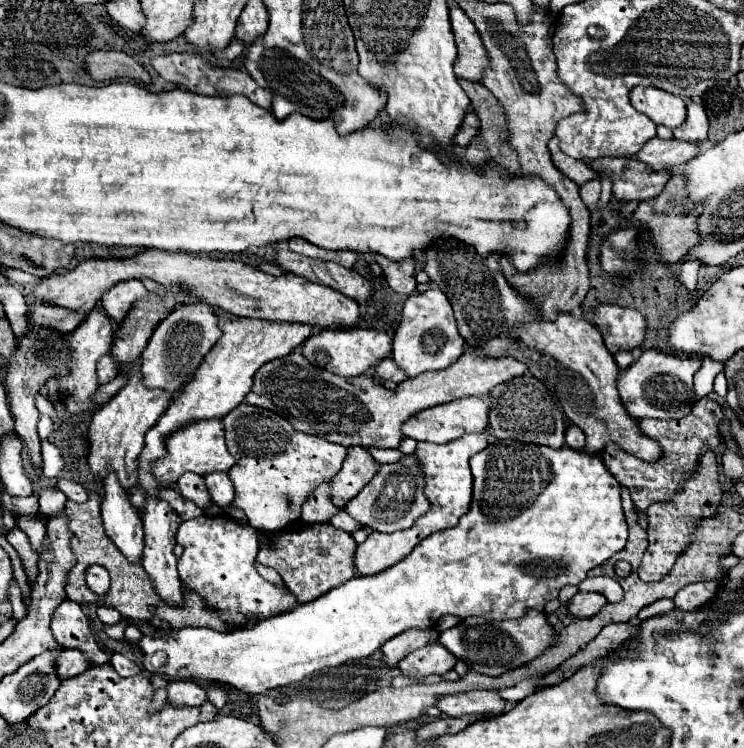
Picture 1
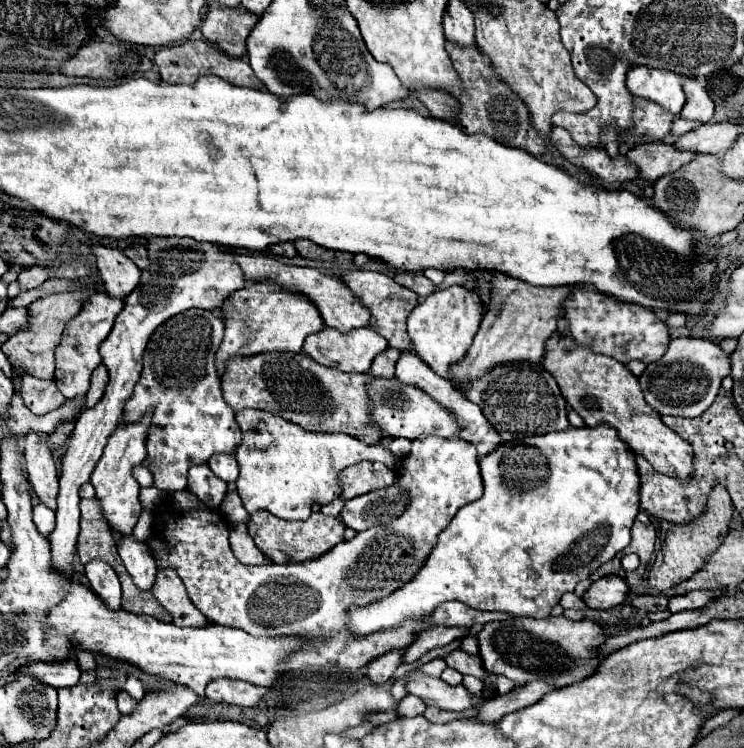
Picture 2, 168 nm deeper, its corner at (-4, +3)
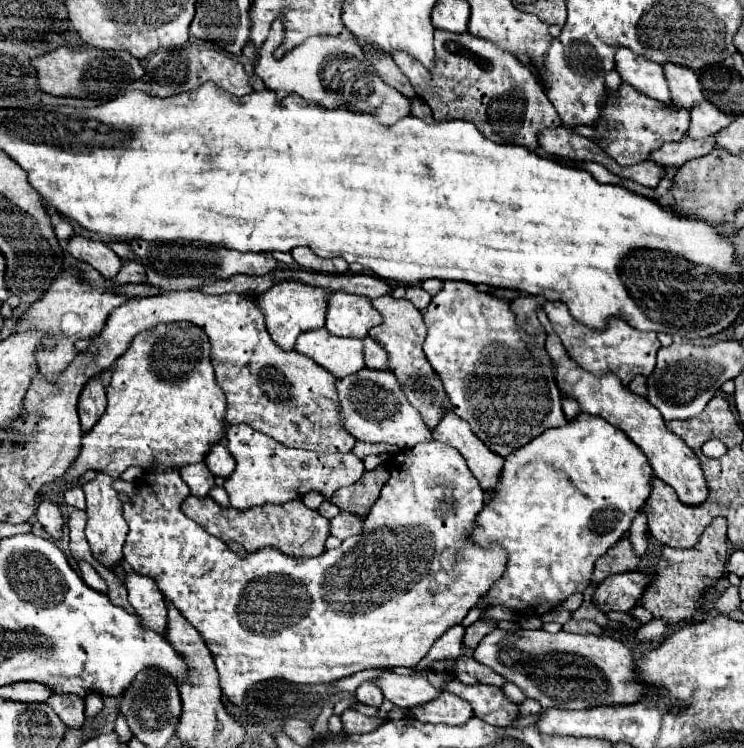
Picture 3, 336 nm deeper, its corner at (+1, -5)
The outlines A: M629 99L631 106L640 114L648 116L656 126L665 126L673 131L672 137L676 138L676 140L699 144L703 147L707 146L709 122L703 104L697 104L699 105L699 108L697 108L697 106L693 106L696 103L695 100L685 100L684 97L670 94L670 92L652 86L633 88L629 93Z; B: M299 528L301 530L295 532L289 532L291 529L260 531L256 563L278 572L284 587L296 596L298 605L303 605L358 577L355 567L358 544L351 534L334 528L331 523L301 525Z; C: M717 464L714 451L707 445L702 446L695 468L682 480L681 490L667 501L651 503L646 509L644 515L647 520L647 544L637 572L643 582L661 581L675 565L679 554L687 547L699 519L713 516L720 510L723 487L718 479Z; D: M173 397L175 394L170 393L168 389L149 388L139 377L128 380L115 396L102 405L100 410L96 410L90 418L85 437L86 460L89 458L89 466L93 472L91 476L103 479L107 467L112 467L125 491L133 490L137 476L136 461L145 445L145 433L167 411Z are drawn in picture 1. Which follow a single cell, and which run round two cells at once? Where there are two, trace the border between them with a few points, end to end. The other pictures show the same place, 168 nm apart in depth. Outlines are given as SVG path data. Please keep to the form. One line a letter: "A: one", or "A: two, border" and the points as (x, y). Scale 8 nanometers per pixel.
A: two, border (687, 100), (685, 105), (686, 118), (680, 125), (671, 130)
B: one
C: one
D: one

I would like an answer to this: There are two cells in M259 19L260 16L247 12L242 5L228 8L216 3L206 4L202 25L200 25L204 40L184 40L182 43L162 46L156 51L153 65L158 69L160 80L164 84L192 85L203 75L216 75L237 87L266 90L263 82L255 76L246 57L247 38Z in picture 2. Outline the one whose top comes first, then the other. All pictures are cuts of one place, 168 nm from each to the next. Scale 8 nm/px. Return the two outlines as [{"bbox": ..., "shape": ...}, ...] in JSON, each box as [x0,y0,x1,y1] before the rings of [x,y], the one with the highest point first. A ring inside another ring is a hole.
[{"bbox":[200,4,260,57],"shape":[[[206,4],[200,25],[205,39],[228,53],[231,57],[246,57],[247,38],[259,22],[260,16],[247,12],[242,5],[236,8]]]},{"bbox":[155,39,266,90],"shape":[[[204,39],[201,41],[184,40],[182,43],[162,46],[155,53],[155,67],[158,69],[160,80],[164,84],[189,84],[195,83],[203,75],[216,75],[231,85],[245,87],[248,89],[266,90],[263,82],[255,76],[255,72],[249,65],[247,57],[231,57],[228,53],[223,52],[218,46]]]}]

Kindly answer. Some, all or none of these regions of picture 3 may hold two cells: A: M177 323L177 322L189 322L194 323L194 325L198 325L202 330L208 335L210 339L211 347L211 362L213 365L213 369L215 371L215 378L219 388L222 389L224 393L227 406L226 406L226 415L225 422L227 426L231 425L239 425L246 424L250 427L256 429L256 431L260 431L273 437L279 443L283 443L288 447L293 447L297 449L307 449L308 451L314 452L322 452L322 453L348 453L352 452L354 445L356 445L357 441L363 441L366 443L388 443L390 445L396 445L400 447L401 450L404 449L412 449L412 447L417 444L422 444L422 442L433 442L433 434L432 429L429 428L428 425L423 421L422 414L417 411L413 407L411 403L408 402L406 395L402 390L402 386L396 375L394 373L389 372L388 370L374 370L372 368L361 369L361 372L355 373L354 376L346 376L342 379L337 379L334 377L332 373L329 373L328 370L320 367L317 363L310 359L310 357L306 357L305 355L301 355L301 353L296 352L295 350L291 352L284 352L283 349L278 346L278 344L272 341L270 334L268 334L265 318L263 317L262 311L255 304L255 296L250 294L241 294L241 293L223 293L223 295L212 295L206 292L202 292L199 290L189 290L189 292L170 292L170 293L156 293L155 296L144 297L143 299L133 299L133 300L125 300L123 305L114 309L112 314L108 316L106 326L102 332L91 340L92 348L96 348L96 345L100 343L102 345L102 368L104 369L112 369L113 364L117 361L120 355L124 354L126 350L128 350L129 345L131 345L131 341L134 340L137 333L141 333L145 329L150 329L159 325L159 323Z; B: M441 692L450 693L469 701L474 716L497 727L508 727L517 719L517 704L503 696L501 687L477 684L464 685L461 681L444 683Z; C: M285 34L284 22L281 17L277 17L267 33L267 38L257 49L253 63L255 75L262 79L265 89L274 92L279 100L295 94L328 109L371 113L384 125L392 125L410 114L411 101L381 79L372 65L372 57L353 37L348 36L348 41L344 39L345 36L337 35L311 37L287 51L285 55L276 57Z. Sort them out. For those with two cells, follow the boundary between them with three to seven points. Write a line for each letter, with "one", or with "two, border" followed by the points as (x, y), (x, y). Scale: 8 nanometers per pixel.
A: two, border (338, 379), (335, 386), (342, 414), (342, 422), (344, 427), (357, 440)
B: one
C: one

